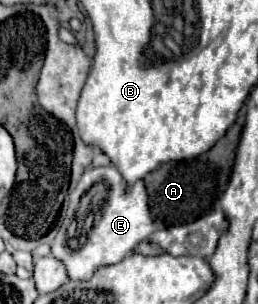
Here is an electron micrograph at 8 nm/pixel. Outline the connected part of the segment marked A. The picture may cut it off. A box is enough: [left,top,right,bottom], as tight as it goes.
[146,125,242,227]

